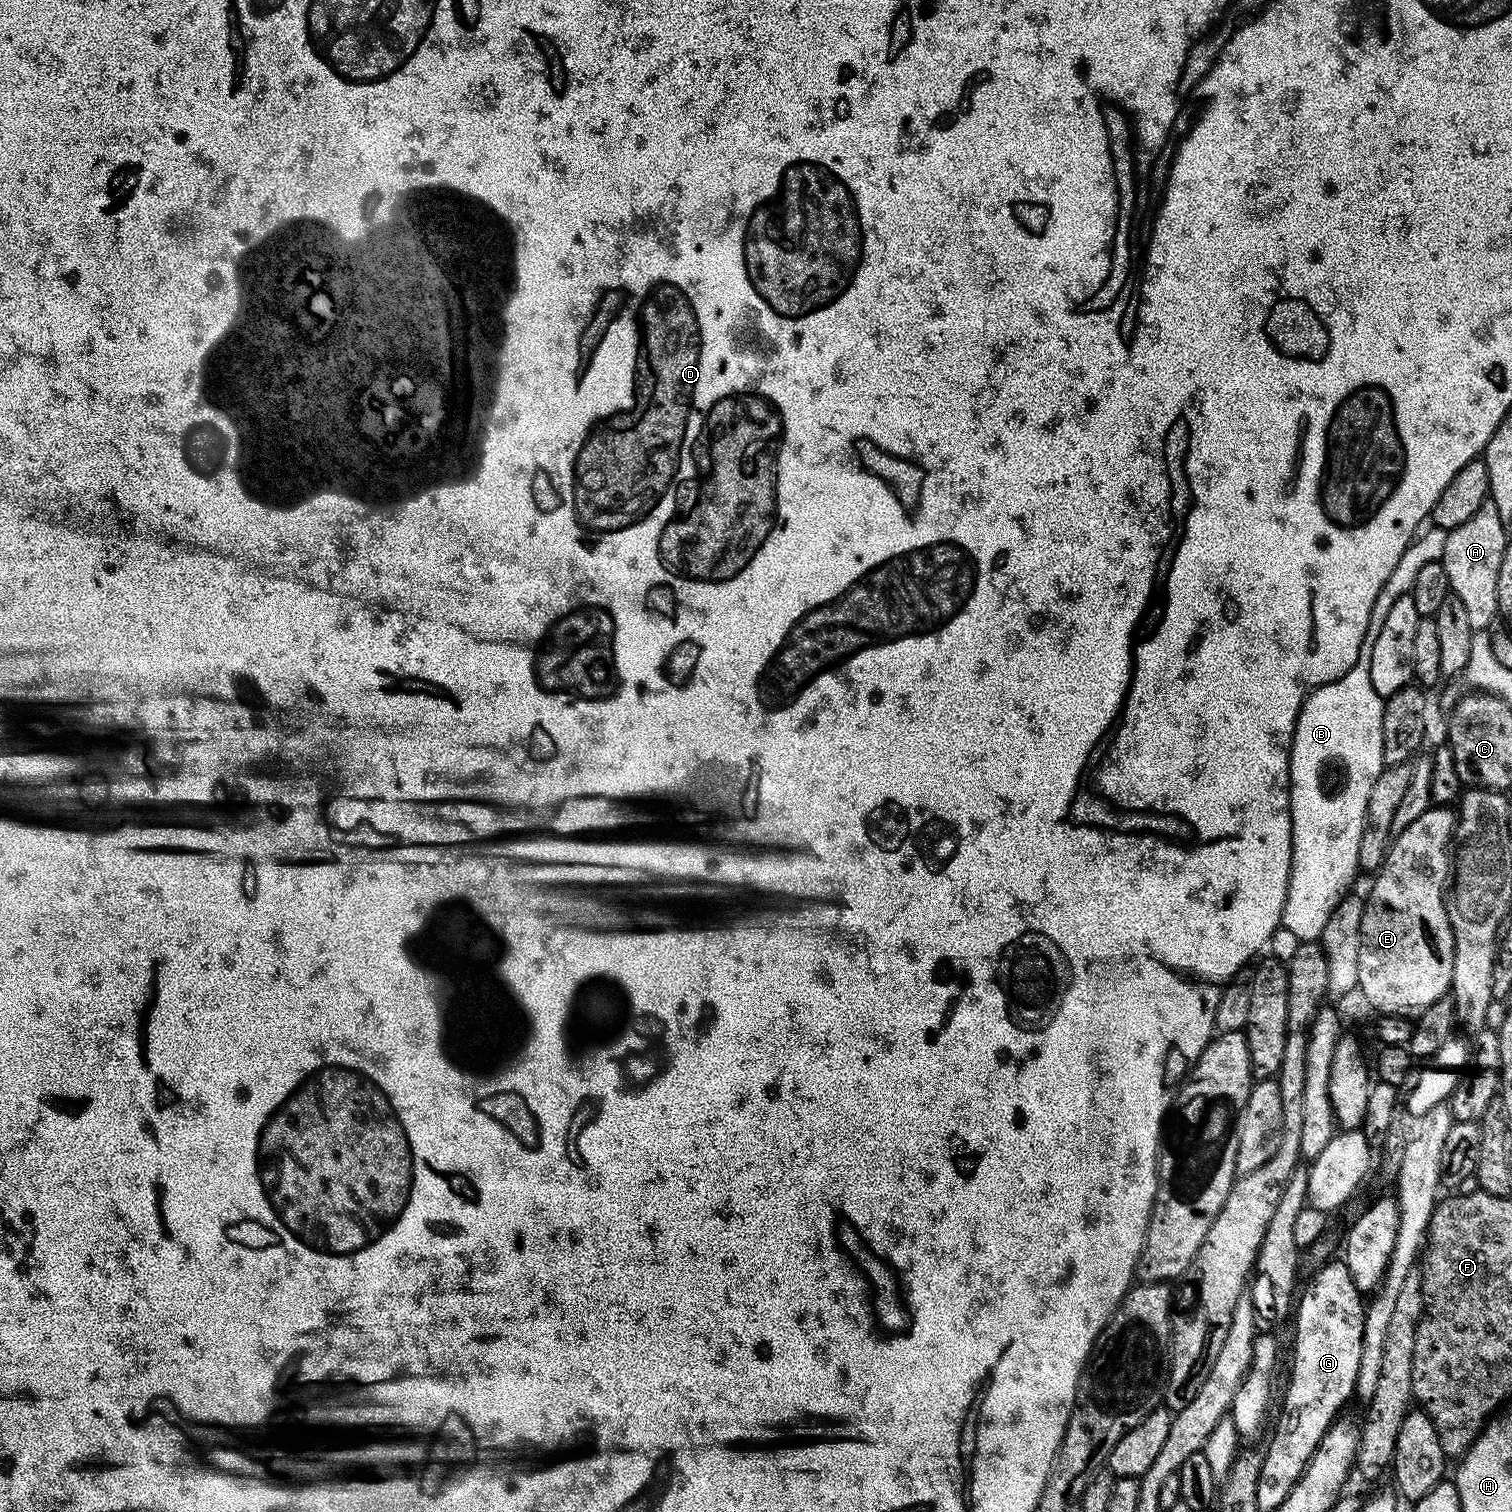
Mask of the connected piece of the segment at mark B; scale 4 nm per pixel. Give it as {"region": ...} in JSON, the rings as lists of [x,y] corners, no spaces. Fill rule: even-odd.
{"region":[[[1361,662],[1350,666],[1350,670],[1342,678],[1338,678],[1329,684],[1323,684],[1321,688],[1314,688],[1304,698],[1304,705],[1300,707],[1300,713],[1296,719],[1296,729],[1292,735],[1292,753],[1290,754],[1290,802],[1292,803],[1292,873],[1288,879],[1288,900],[1284,903],[1284,913],[1280,919],[1281,925],[1295,934],[1301,942],[1316,942],[1321,939],[1326,922],[1331,918],[1331,912],[1338,906],[1344,896],[1349,895],[1352,879],[1360,868],[1358,850],[1362,842],[1362,834],[1368,819],[1368,803],[1370,802],[1370,790],[1374,790],[1374,782],[1384,773],[1386,767],[1384,755],[1382,754],[1382,714],[1384,713],[1385,697],[1374,690],[1374,682],[1370,682],[1370,666]],[[1336,763],[1338,767],[1344,768],[1346,782],[1338,794],[1338,803],[1328,798],[1324,792],[1324,771],[1328,764]]]}

